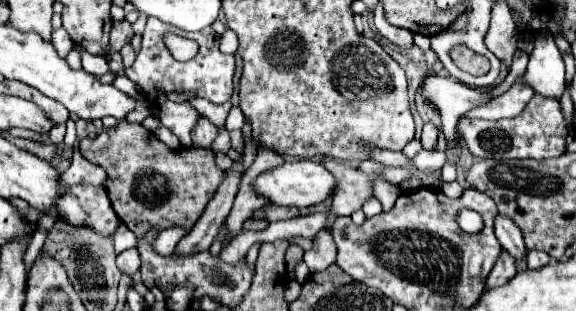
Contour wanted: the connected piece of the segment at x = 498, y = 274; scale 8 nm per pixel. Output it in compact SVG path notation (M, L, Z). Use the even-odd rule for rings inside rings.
M503 250L499 260L495 262L495 266L493 266L485 286L501 286L509 278L513 278L513 274L517 274L517 262L515 262L515 258L507 250Z

